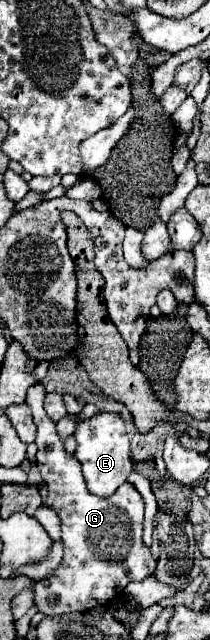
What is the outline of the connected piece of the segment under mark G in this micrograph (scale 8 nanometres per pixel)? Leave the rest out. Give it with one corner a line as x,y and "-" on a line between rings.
37,382
35,386
31,386
27,390
27,400
25,404
31,408
33,414
33,422
37,426
37,466
39,472
47,484
47,506
55,508
59,518
61,518
61,538
65,544
65,554
63,560
59,564
59,568
43,582
35,584
35,606
41,614
45,616
61,616
67,612
87,612
95,606
105,606
109,600
121,596
119,592
123,592
123,588
131,582
131,580
143,580
145,576
155,572
155,558
151,556
149,548
145,548
143,544
143,498
141,494
129,484
121,484
117,488
117,492
113,496
101,498
95,496
87,490
83,474
81,474
81,466
79,460
75,456
69,456
63,448
63,442
59,440
57,432
55,432
55,424
51,422
51,418
47,418
45,410
43,410
43,399
45,398
45,386
41,382

